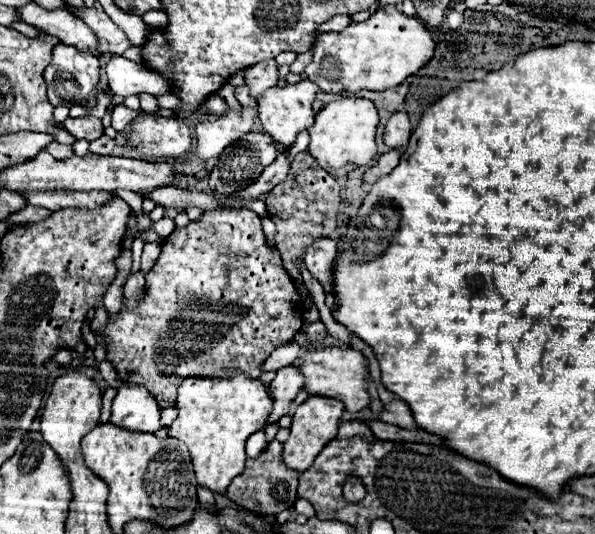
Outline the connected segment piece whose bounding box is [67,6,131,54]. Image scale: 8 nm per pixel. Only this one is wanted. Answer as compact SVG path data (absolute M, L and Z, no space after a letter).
M67 6L67 10L73 16L81 18L93 30L93 34L99 40L97 50L101 54L121 52L121 50L127 50L131 46L125 32L119 26L115 26L113 20L103 10L97 10L97 8L73 8L73 6Z

